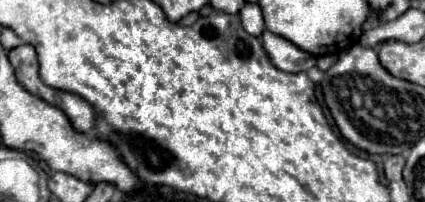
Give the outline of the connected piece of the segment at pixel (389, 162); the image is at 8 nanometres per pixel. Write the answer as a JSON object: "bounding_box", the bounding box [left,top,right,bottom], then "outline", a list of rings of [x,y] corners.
{"bounding_box":[384,156,404,182],"outline":[[[388,156],[384,160],[384,176],[388,182],[402,180],[402,168],[404,168],[404,158],[402,156]]]}

